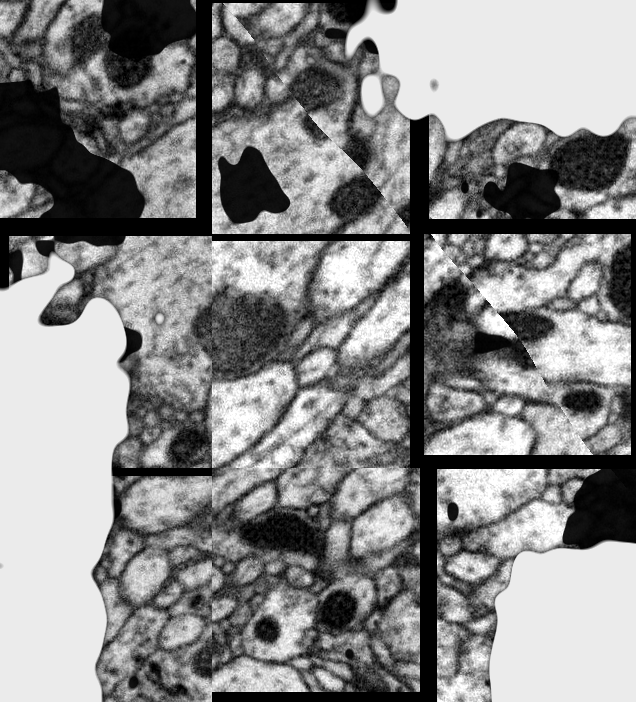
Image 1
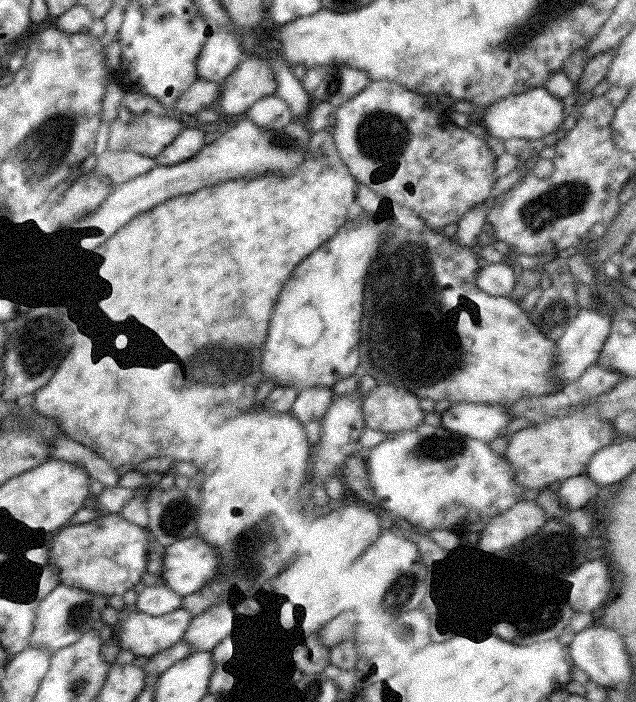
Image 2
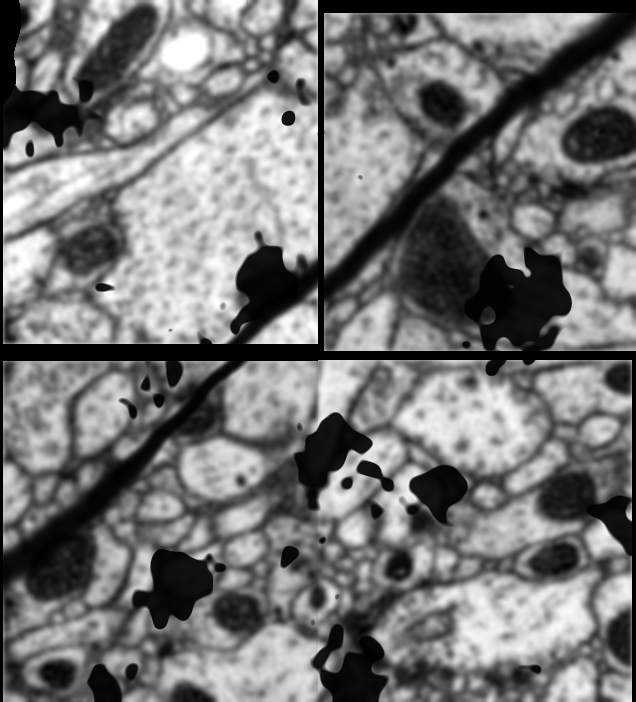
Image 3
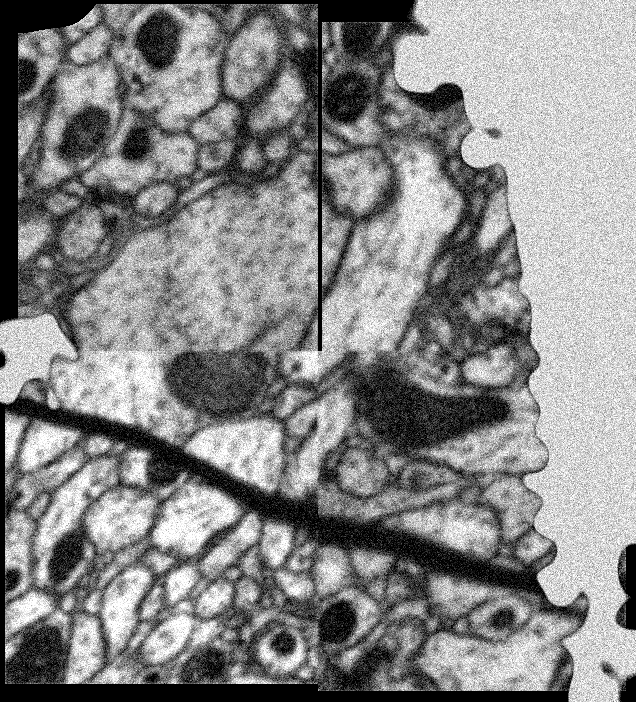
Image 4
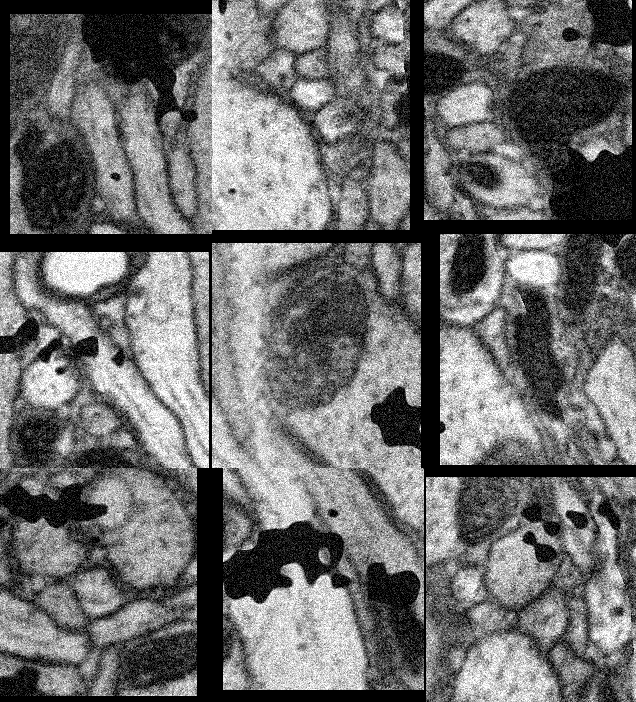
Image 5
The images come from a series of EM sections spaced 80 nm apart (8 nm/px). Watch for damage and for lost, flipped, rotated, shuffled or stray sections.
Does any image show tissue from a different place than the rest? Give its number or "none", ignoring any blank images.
5

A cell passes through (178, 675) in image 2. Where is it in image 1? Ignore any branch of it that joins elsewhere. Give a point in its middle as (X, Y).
(181, 631)

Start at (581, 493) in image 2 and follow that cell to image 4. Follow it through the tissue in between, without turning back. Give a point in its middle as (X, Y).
(536, 544)

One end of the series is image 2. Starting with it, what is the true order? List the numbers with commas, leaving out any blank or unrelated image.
2, 3, 4, 1

